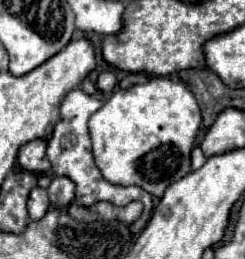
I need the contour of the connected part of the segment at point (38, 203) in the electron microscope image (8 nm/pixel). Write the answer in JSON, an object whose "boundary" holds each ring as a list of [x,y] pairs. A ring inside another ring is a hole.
{"boundary":[[[33,187],[27,199],[27,211],[31,219],[41,219],[49,209],[49,197],[47,197],[47,189],[43,187]]]}

